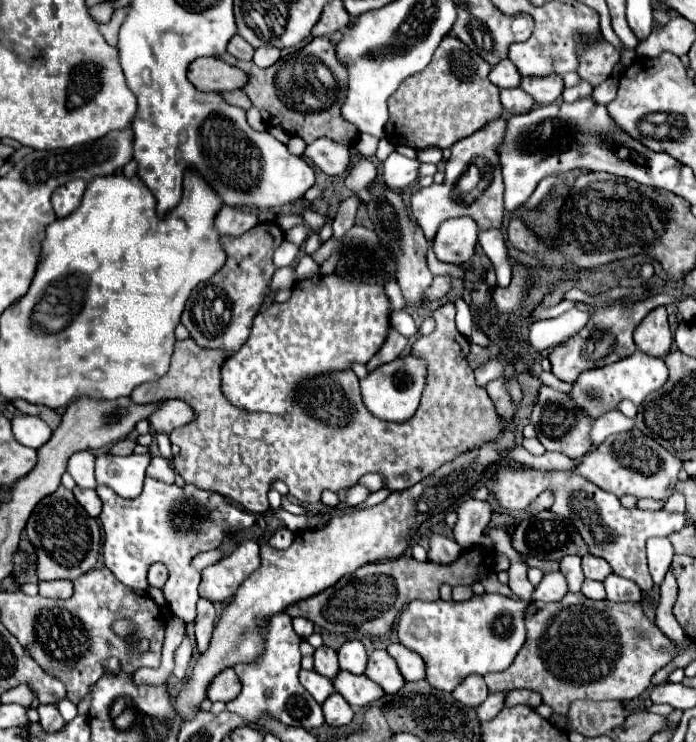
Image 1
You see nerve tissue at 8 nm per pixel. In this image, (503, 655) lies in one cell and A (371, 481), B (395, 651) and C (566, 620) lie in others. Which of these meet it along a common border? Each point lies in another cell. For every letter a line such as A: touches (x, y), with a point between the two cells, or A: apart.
A: apart
B: touches (414, 652)
C: touches (519, 650)

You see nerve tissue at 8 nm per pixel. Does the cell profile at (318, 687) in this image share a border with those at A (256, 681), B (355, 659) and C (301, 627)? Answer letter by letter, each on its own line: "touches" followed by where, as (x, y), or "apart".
A: touches (307, 690)
B: apart
C: apart

